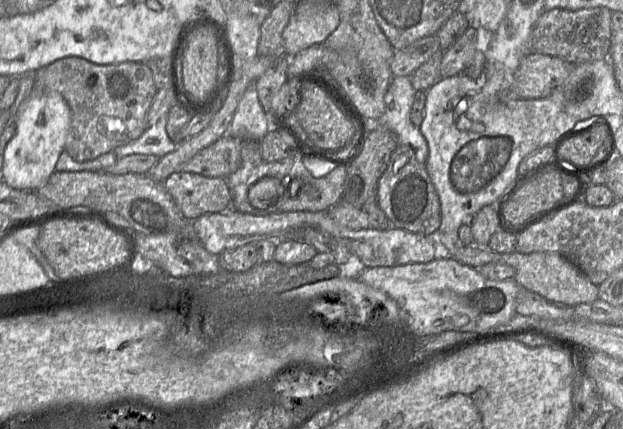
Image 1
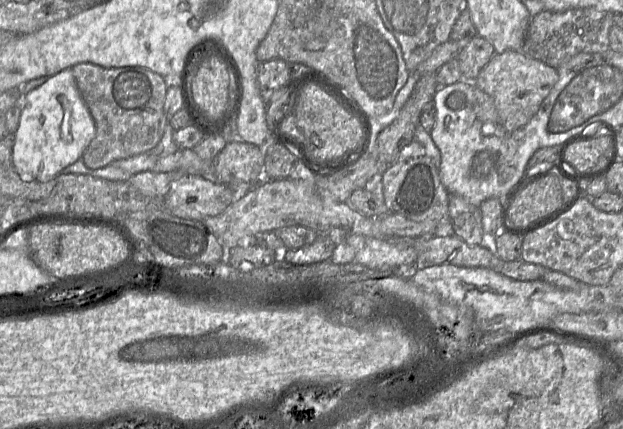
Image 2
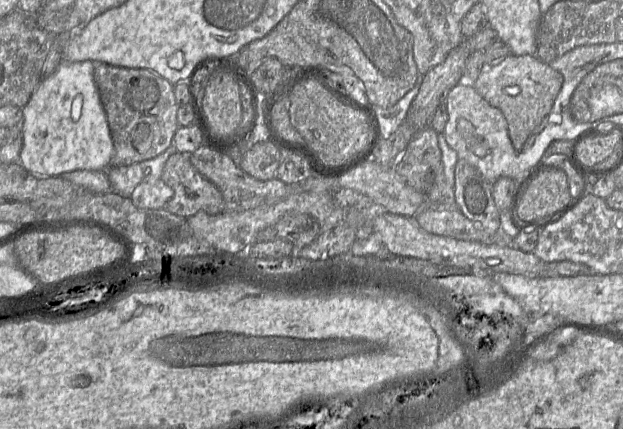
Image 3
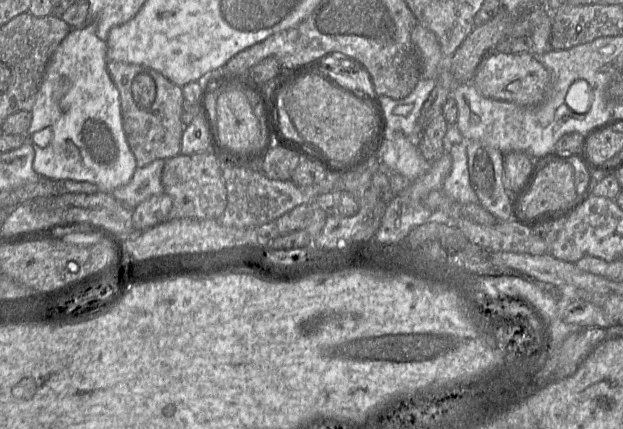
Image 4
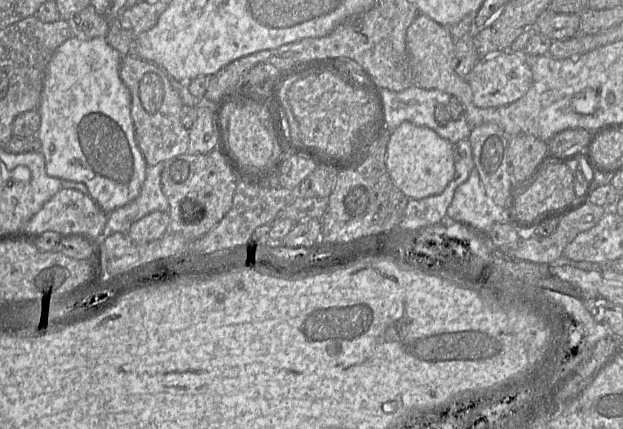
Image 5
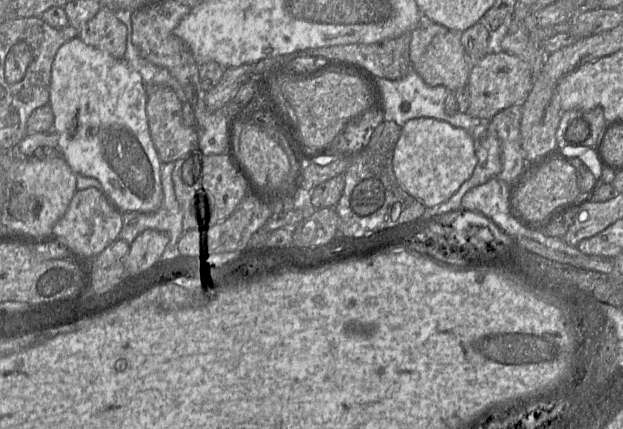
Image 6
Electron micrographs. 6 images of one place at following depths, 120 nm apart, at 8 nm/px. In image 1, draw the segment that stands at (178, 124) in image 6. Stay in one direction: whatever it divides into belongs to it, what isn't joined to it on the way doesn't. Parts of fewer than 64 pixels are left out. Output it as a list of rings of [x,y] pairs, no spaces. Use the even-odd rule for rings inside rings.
[[[70,56],[61,58],[34,72],[34,94],[56,91],[66,101],[71,112],[71,126],[65,150],[77,162],[93,160],[115,148],[138,139],[147,129],[147,113],[158,90],[152,72],[145,63],[122,62],[98,65],[84,58]]]

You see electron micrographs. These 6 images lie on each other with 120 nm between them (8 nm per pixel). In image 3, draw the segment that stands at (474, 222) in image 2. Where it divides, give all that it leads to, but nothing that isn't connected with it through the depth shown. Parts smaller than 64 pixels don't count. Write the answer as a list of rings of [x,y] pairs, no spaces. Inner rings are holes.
[[[458,159],[455,166],[454,199],[457,209],[468,219],[481,224],[489,234],[496,234],[501,212],[493,200],[493,183],[466,161]]]

